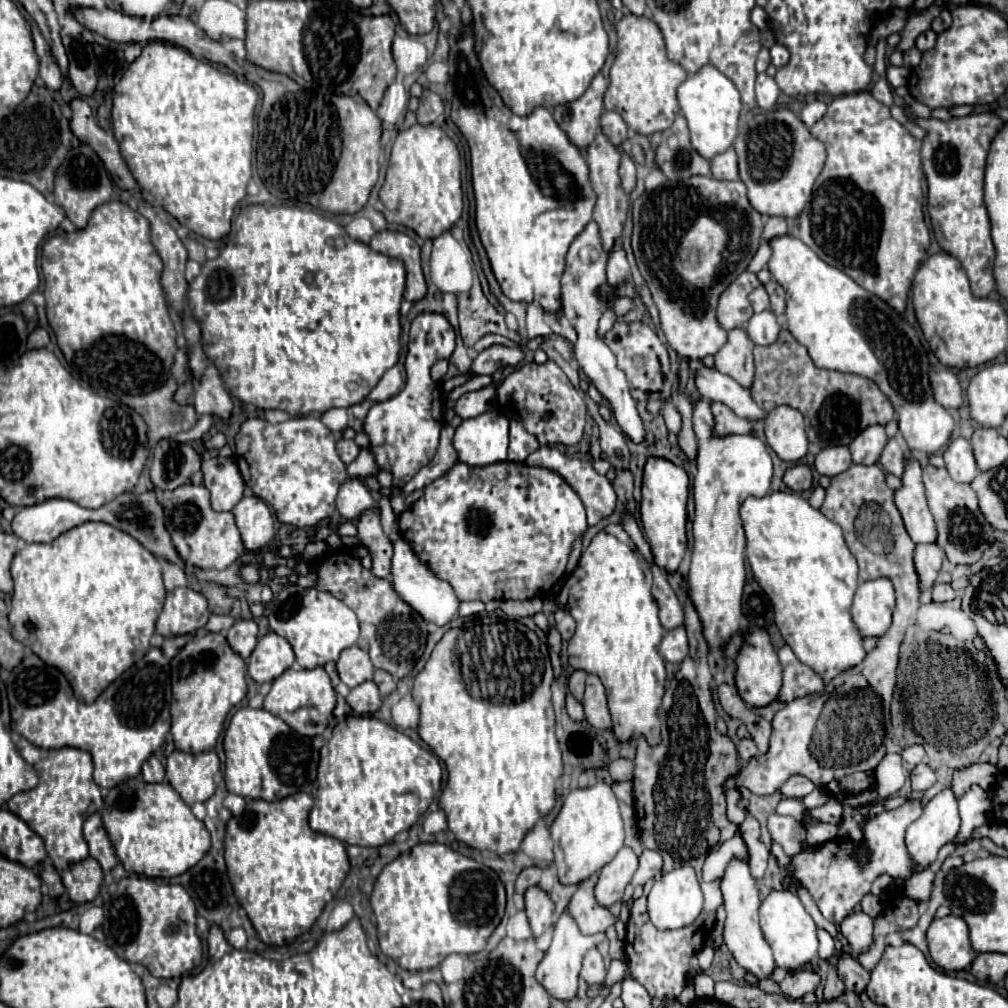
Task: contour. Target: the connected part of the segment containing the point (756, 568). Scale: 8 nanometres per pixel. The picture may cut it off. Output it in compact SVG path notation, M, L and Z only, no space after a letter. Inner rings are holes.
M795 492L747 498L741 504L741 520L747 534L749 566L769 596L775 624L795 656L827 682L857 666L867 654L863 636L851 618L857 560L849 552L841 528Z

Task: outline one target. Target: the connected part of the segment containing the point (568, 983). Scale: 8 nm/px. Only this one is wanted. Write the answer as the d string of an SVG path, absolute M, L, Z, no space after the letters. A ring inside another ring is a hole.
M563 912L555 924L555 932L553 932L553 940L549 950L545 952L545 958L539 962L535 978L537 982L547 990L547 994L555 1000L561 1002L569 1002L577 998L577 988L579 988L579 972L581 972L581 964L583 964L583 956L593 948L598 946L606 936L603 933L594 936L583 936L575 924L575 920L571 920L571 916L567 912Z

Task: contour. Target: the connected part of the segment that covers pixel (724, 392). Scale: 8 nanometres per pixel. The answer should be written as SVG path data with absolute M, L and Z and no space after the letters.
M689 360L689 368L695 374L695 384L703 398L711 402L723 402L737 416L747 420L765 418L765 412L751 400L751 392L739 386L731 376L721 374L715 368L707 368L703 360Z

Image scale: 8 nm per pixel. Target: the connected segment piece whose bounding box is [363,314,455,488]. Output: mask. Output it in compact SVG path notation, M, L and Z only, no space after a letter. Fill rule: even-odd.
M419 314L411 322L409 352L405 360L405 388L397 396L375 404L365 418L363 430L369 434L371 452L375 454L379 468L393 474L393 482L397 488L403 488L435 456L435 450L439 446L439 434L443 428L443 394L439 386L431 380L429 370L437 360L449 358L453 350L455 332L447 318L441 314Z

